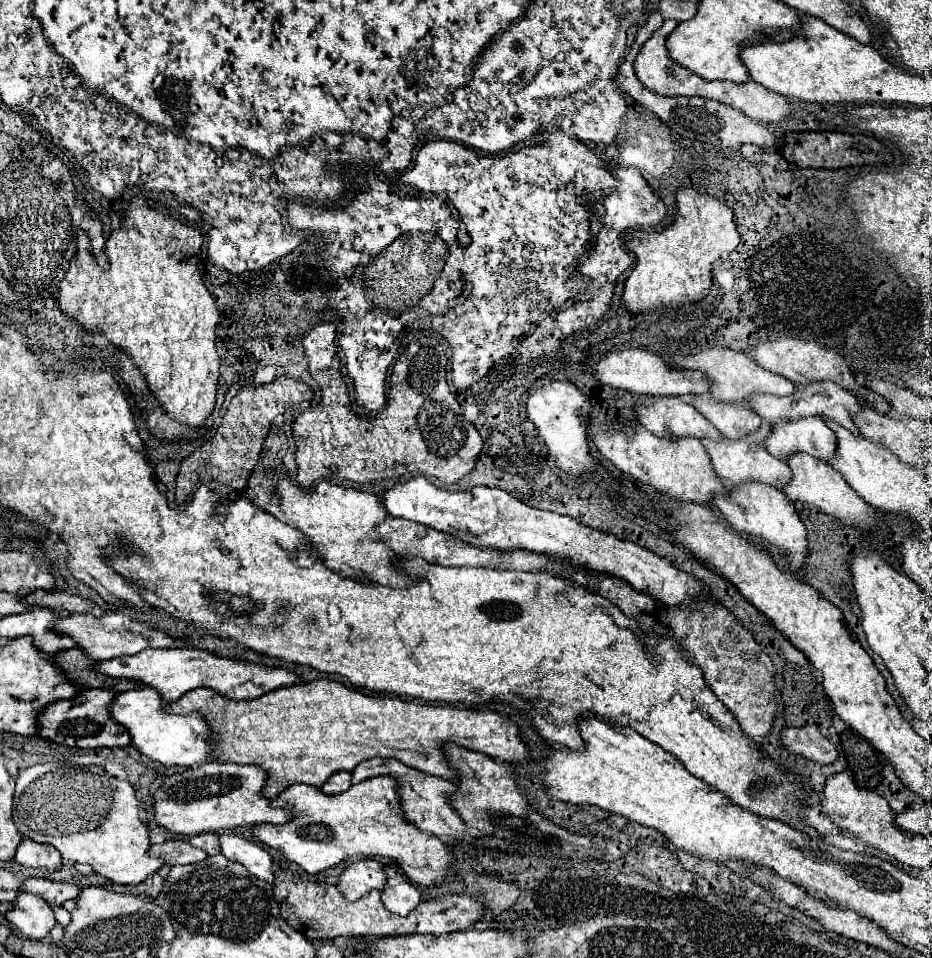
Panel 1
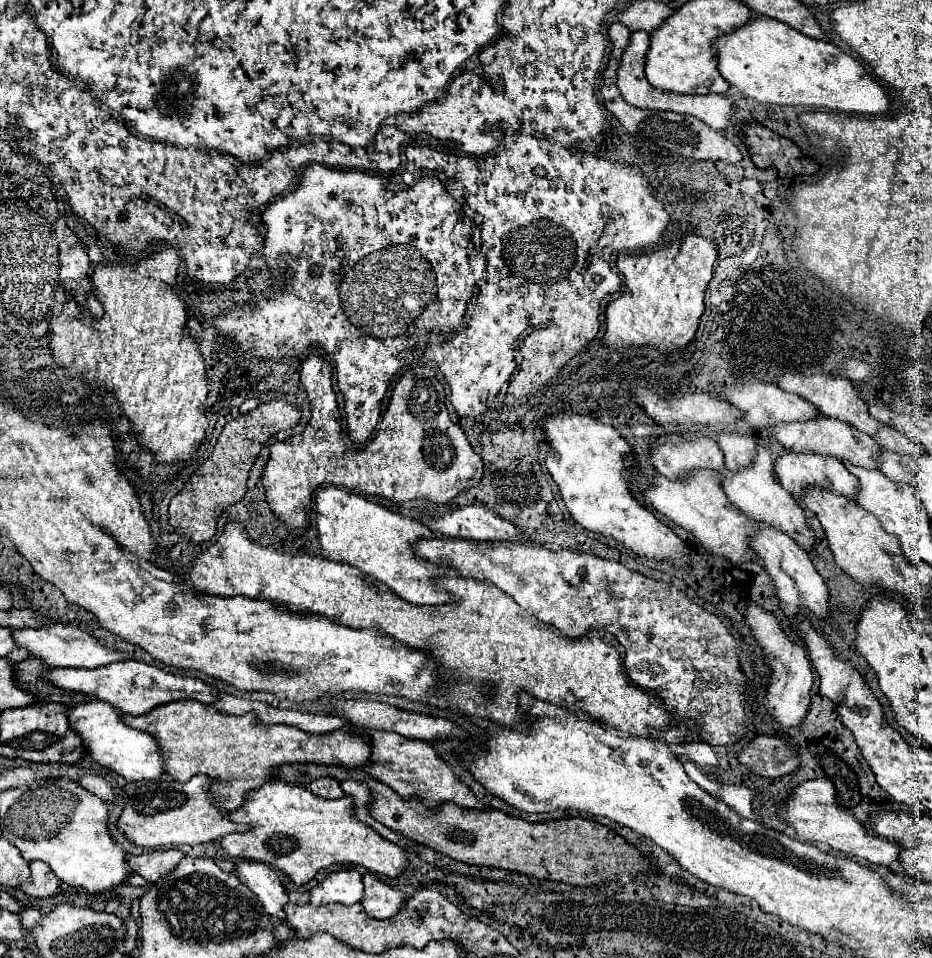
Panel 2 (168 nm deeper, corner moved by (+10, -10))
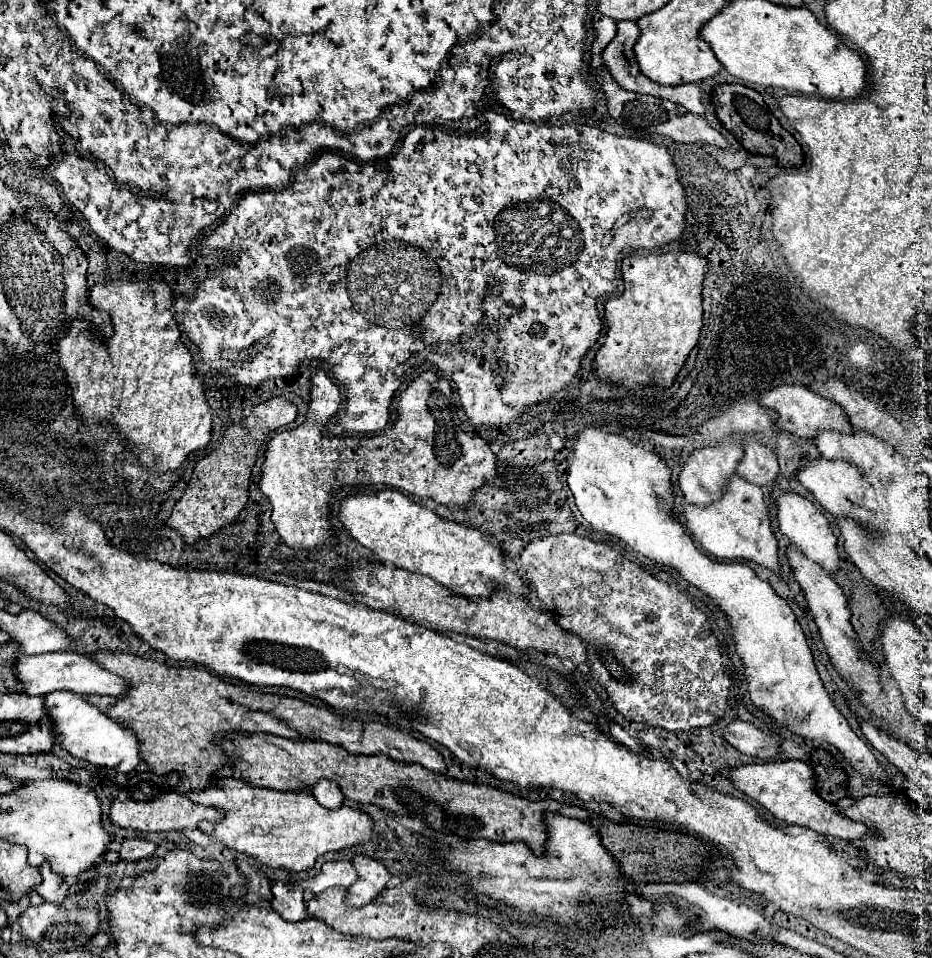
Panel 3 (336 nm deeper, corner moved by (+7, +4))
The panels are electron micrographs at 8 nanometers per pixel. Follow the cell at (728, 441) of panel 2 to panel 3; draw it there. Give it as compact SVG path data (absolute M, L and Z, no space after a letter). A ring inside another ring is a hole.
M753 439L743 441L743 451L745 455L737 465L737 473L741 473L741 477L745 477L747 481L753 481L755 485L771 487L775 483L775 477L779 475L775 453Z

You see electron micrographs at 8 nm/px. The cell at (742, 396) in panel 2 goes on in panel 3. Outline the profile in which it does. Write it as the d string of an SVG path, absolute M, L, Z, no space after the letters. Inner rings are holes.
M779 385L775 389L763 391L759 403L765 405L765 407L769 407L769 409L775 409L775 413L779 415L777 421L775 421L777 427L781 427L781 429L785 429L785 431L789 431L793 435L799 435L803 439L813 439L813 433L817 429L837 429L837 431L851 433L851 423L845 417L845 411L835 401L825 399L825 397L813 393L807 387Z

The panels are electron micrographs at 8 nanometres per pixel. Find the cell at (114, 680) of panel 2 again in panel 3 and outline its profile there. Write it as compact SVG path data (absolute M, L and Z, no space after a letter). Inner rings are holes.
M43 653L43 655L21 655L21 661L17 663L17 677L25 683L27 695L47 695L59 689L65 691L77 691L81 695L113 695L123 697L129 689L127 681L107 669L103 669L95 659L83 653Z

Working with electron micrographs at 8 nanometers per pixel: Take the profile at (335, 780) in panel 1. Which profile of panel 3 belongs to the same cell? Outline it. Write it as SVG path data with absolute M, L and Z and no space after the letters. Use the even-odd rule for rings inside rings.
M321 779L317 785L313 785L311 793L315 795L315 799L327 807L327 809L337 809L341 807L341 801L343 801L343 791L341 787L331 781L331 779Z

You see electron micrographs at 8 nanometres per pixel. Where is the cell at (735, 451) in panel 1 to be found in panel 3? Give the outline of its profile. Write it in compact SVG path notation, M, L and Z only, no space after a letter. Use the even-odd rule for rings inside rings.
M783 491L775 497L777 505L777 519L779 519L779 529L785 533L785 537L791 539L797 549L801 549L809 559L819 563L827 573L837 571L839 565L839 553L837 553L837 537L829 529L829 521L825 515L807 499L791 491Z

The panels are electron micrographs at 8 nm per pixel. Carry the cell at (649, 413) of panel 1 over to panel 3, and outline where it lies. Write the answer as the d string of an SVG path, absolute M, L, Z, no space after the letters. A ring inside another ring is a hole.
M737 443L703 447L703 449L695 449L693 453L689 453L687 461L683 463L683 471L679 473L679 487L685 499L693 505L707 505L709 501L715 501L717 497L721 497L721 485L725 485L725 477L729 477L729 473L735 473L737 461L741 457L743 453Z

